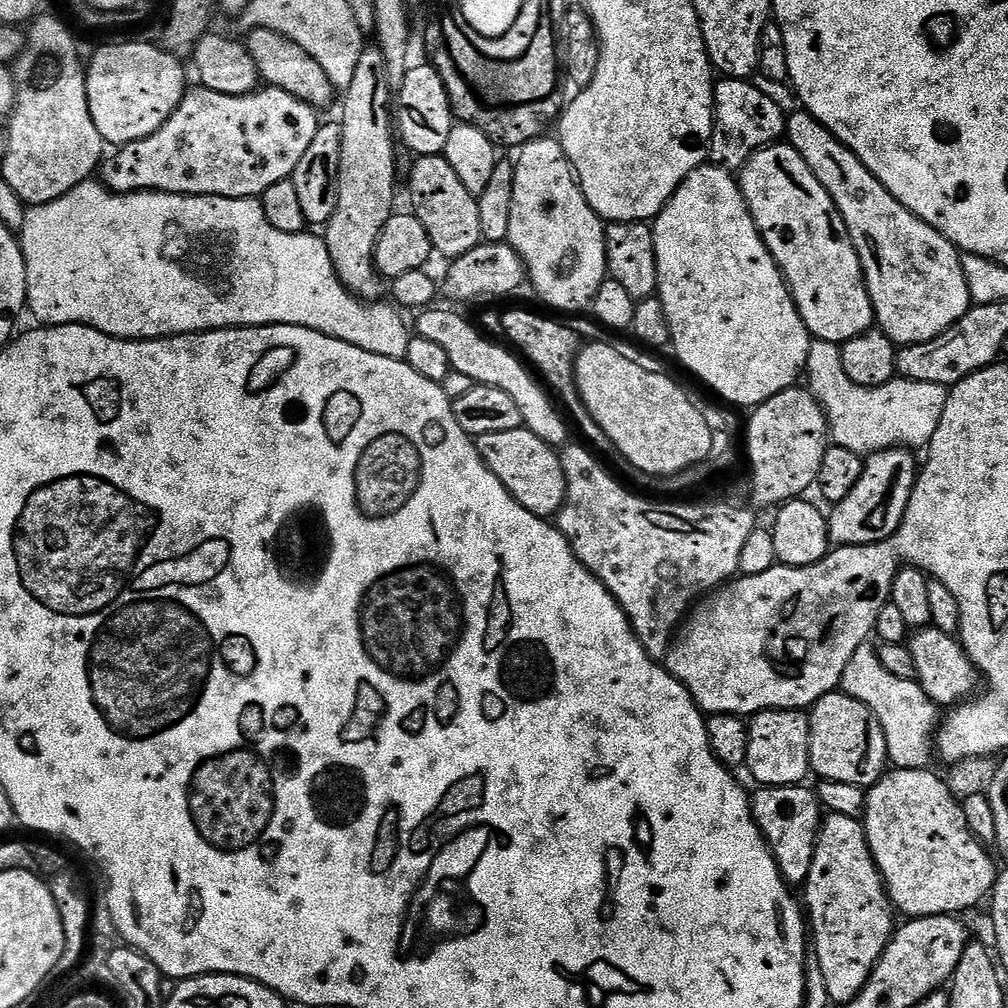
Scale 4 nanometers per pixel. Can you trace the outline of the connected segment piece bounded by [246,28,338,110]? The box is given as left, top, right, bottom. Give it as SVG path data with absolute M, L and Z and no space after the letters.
M254 28L247 33L246 45L250 58L254 58L254 66L260 71L261 81L265 85L281 88L288 94L294 94L302 102L317 110L328 108L332 104L332 99L337 99L338 89L332 85L330 78L326 78L326 70L302 50L290 38L278 34L269 28Z

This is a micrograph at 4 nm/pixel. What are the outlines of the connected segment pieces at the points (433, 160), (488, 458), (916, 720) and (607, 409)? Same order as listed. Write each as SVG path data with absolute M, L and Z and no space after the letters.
M443 155L421 156L414 160L410 172L410 196L414 215L419 218L437 255L453 260L469 253L483 241L481 222L479 221L478 198L474 197L454 173Z
M525 427L498 430L498 434L482 434L475 437L475 442L478 454L486 462L486 466L496 475L498 482L502 482L502 486L506 486L509 494L526 510L530 510L536 516L552 518L564 507L564 499L568 496L564 461L561 453L553 445L542 442L538 434L534 434Z
M871 643L858 646L840 680L840 688L850 698L858 698L878 718L884 731L888 759L896 768L928 768L934 760L934 741L938 731L938 705L916 680L894 678L882 666L879 651Z
M588 344L581 347L574 365L576 388L588 412L602 426L602 430L614 442L616 452L624 455L634 467L648 476L663 478L675 472L702 463L712 453L712 425L707 415L696 409L696 404L671 380L660 372L643 368L636 360L631 360L624 352L619 352L612 344Z

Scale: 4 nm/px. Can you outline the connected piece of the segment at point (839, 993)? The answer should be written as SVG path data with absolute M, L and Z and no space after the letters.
M829 815L821 823L820 834L816 838L814 862L810 866L810 874L802 891L804 891L803 903L806 905L806 916L810 921L810 940L814 945L814 964L816 960L829 998L840 1006L847 1006L864 989L864 983L876 969L876 964L882 958L894 931L892 902L888 899L884 878L878 870L876 860L872 857L864 825L860 820Z

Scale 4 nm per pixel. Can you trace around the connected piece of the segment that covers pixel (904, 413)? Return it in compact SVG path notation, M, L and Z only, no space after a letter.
M813 339L806 369L806 387L826 414L831 443L854 450L862 458L887 448L927 449L934 430L938 430L938 422L942 422L949 389L934 382L903 378L886 382L886 386L858 386L842 370L840 350L839 344Z

